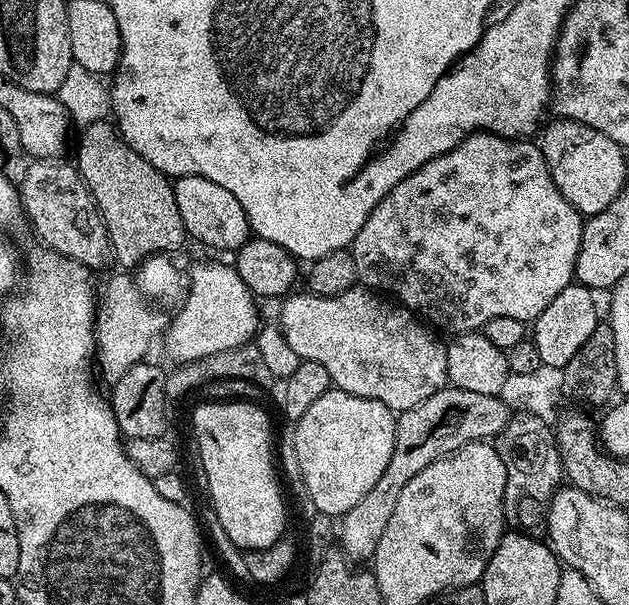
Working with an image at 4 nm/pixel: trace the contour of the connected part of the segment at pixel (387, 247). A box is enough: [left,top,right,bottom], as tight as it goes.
[351,131,582,333]

